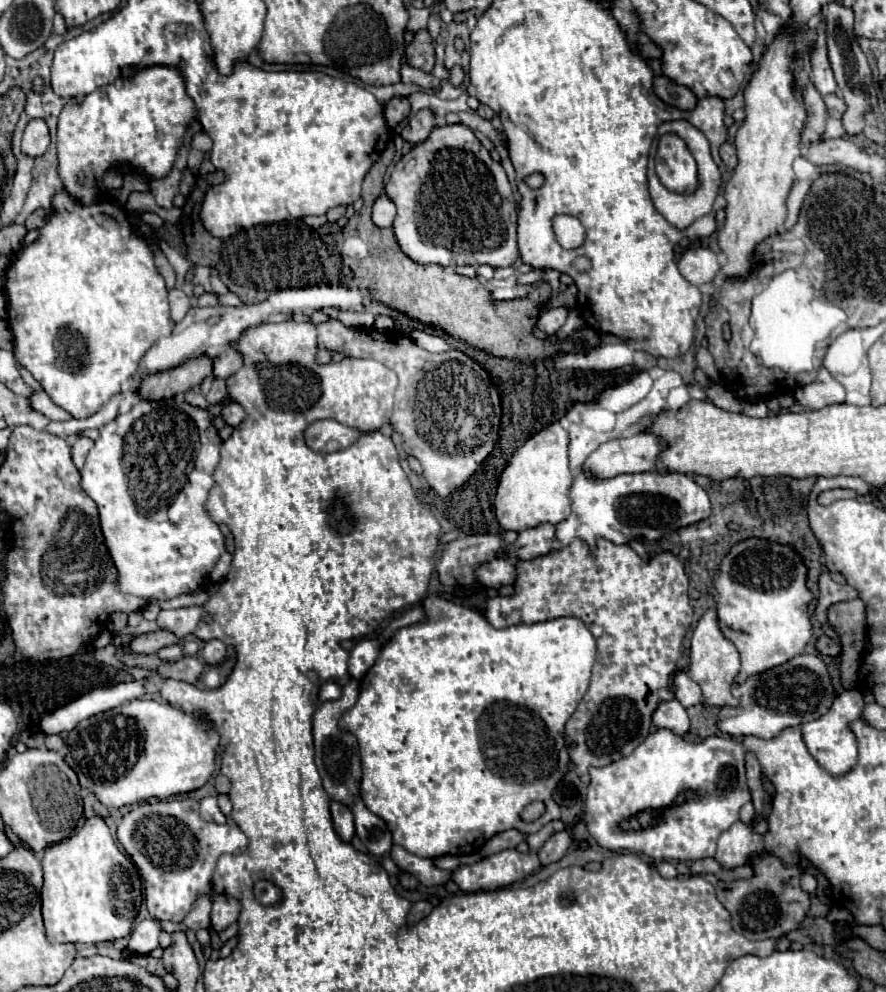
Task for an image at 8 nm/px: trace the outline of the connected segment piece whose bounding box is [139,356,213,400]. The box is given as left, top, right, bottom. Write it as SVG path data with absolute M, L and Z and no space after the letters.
M205 356L185 362L167 372L147 376L139 386L139 396L147 400L167 400L179 392L187 392L191 388L201 386L201 382L211 374L213 362Z

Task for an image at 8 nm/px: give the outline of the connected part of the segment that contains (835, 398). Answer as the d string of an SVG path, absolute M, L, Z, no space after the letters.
M821 368L817 372L817 380L801 386L795 392L795 400L809 410L819 410L831 404L843 404L845 402L845 388L825 370Z

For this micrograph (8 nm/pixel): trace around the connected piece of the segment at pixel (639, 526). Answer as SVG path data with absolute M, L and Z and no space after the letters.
M579 472L571 486L573 512L567 520L555 526L555 538L567 546L575 538L583 540L591 550L597 548L597 538L607 538L615 544L631 540L661 540L673 530L709 518L711 502L707 492L687 474L621 474L609 480L593 480L587 472Z

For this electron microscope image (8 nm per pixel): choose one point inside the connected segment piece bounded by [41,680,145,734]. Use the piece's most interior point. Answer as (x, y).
(64, 718)

